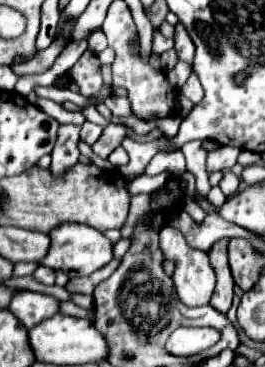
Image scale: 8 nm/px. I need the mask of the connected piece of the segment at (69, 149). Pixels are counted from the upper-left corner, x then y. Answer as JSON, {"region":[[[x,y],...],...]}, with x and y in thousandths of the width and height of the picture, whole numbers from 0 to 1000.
{"region":[[[287,341],[219,346],[219,379],[196,406],[196,450],[189,450],[189,466],[211,482],[294,444],[294,428],[302,428],[294,379],[302,379],[302,346]]]}

